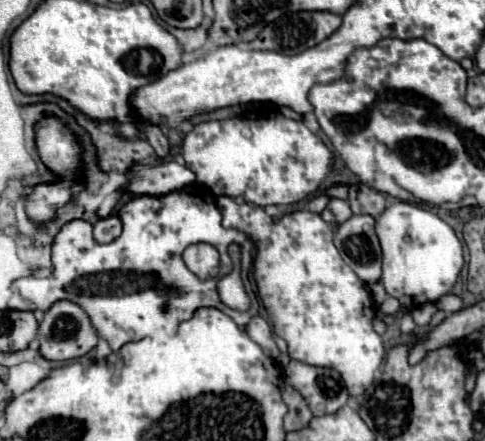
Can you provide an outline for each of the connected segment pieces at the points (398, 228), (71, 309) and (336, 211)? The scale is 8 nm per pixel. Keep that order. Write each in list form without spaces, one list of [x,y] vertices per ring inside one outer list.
[[[395,202],[375,220],[375,232],[383,248],[381,282],[401,306],[413,308],[423,302],[437,302],[451,292],[463,268],[463,248],[451,226],[437,214],[409,202]]]
[[[59,300],[45,312],[45,318],[39,326],[39,342],[41,342],[39,352],[43,354],[43,358],[71,360],[71,358],[85,356],[89,350],[93,350],[97,346],[97,332],[93,330],[91,320],[83,312],[81,306],[77,306],[75,302],[69,302],[69,300]]]
[[[331,198],[331,202],[327,204],[327,208],[323,210],[323,214],[321,214],[321,218],[327,222],[327,224],[331,224],[331,216],[333,216],[333,220],[335,222],[345,222],[345,220],[349,220],[351,218],[351,210],[349,210],[349,204],[345,202],[345,200],[337,200],[337,198]]]

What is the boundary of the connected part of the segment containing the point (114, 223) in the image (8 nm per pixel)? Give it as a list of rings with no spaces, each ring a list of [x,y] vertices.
[[[111,214],[107,218],[99,218],[93,224],[93,236],[97,242],[105,244],[105,242],[113,242],[119,234],[121,234],[121,218],[117,214]]]

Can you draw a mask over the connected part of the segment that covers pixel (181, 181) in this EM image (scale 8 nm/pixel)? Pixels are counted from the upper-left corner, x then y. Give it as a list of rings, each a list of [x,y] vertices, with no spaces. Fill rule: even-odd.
[[[163,162],[159,166],[135,166],[129,172],[129,184],[127,190],[135,194],[147,194],[147,196],[163,196],[173,190],[181,190],[195,182],[195,174],[177,164],[177,162]]]

